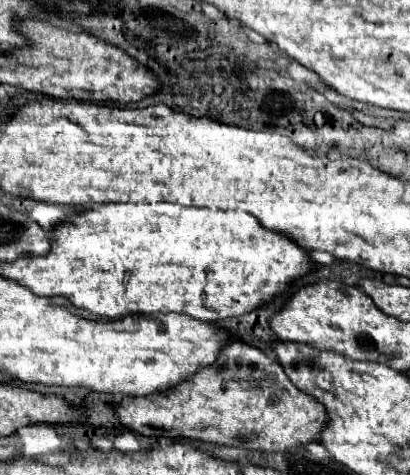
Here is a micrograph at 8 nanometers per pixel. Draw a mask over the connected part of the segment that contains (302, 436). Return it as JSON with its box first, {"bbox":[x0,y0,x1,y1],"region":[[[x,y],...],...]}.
{"bbox":[112,339,328,451],"region":[[[228,339],[218,359],[210,367],[198,369],[194,377],[170,387],[170,391],[156,391],[156,395],[144,395],[144,397],[120,395],[114,397],[112,409],[118,421],[128,431],[140,435],[166,437],[166,439],[196,439],[260,451],[288,451],[288,445],[298,447],[308,441],[318,441],[318,435],[328,419],[324,407],[314,397],[304,395],[300,389],[292,385],[278,359],[266,355],[264,351],[248,343],[242,343],[240,339]]]}

